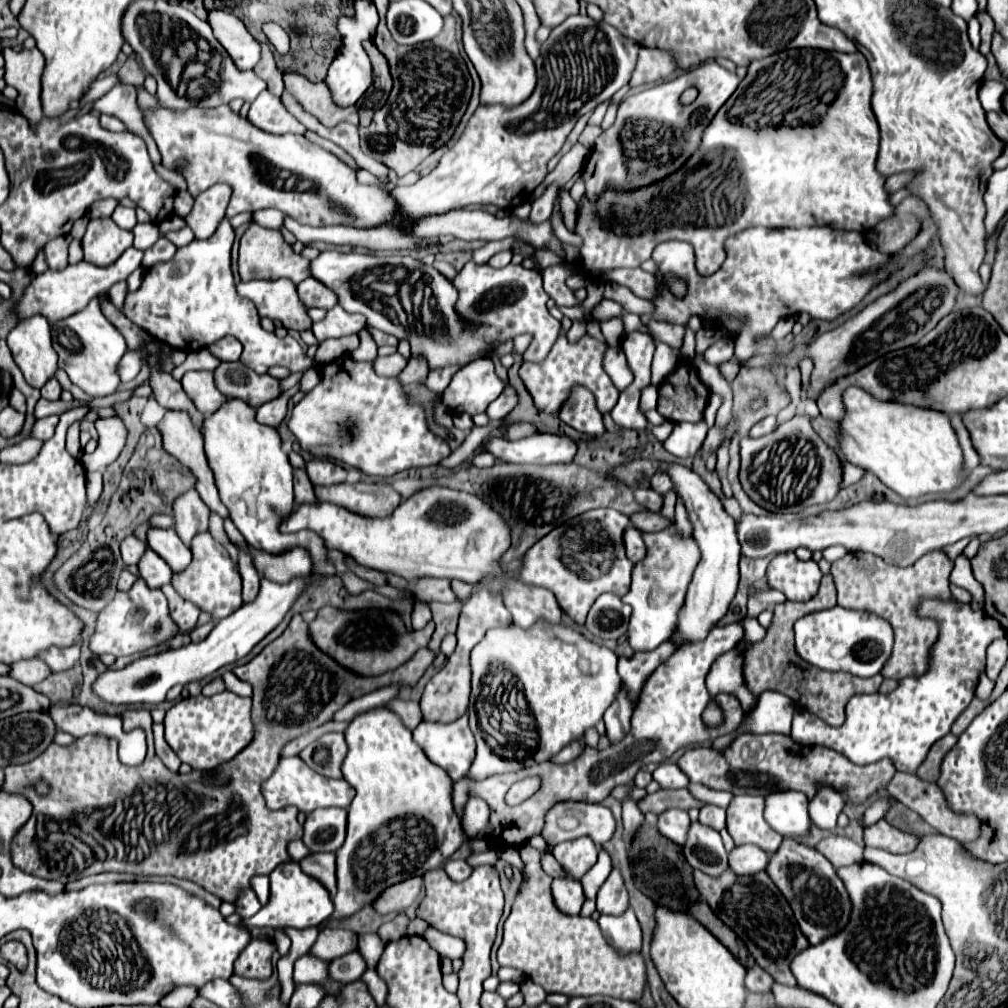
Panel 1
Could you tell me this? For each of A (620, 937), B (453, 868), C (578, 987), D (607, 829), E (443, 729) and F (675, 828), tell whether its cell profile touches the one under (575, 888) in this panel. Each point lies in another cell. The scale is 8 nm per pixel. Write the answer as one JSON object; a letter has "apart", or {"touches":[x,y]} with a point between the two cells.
{"A":"apart","B":"apart","C":{"touches":[556,904]},"D":"apart","E":"apart","F":"apart"}

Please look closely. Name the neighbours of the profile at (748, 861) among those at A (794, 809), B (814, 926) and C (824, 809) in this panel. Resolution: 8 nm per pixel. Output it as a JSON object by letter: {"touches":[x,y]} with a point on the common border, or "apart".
{"A":"apart","B":{"touches":[767,864]},"C":"apart"}

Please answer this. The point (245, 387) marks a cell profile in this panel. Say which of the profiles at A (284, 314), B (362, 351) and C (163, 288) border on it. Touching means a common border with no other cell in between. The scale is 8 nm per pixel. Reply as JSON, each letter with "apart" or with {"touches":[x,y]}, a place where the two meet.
{"A":"apart","B":"apart","C":{"touches":[251,369]}}

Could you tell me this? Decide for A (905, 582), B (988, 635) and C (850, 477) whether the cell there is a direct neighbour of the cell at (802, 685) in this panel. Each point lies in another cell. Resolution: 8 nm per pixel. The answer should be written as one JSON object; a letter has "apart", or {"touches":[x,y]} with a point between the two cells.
{"A":{"touches":[835,587]},"B":{"touches":[844,711]},"C":"apart"}

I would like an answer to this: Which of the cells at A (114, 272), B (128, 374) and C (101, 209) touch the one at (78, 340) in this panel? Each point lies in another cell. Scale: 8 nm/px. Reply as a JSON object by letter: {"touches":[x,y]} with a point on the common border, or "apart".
{"A":{"touches":[75,312]},"B":{"touches":[117,368]},"C":"apart"}

